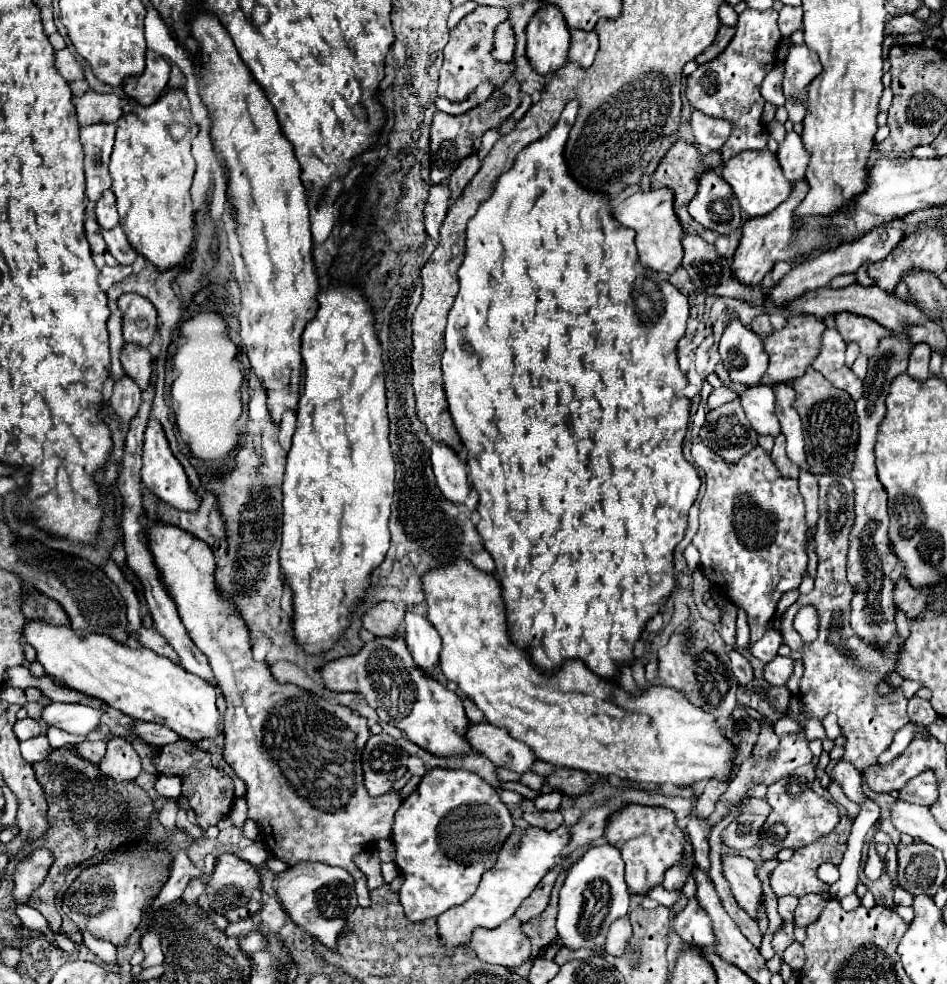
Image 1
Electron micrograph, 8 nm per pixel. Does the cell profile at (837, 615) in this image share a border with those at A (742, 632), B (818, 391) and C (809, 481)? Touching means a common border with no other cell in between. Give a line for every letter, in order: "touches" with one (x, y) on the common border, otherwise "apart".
A: apart
B: touches (834, 472)
C: touches (817, 501)

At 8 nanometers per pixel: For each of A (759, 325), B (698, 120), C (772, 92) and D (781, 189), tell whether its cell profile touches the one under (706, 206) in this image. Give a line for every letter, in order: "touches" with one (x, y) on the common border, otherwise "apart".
A: apart
B: apart
C: apart
D: touches (731, 189)

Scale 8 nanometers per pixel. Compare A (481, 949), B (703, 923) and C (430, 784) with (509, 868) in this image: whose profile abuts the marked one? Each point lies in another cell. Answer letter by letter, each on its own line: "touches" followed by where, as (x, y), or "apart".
A: touches (488, 928)
B: apart
C: touches (480, 878)

